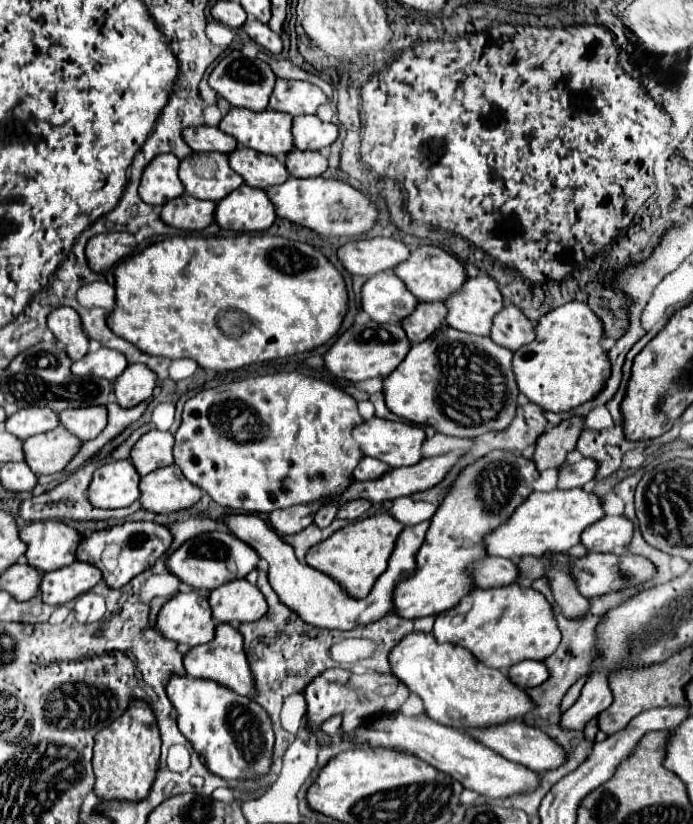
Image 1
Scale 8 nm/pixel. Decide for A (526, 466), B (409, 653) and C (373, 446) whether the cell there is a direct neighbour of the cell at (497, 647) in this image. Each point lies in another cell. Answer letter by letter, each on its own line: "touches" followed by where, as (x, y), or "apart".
A: touches (456, 603)
B: touches (469, 651)
C: apart

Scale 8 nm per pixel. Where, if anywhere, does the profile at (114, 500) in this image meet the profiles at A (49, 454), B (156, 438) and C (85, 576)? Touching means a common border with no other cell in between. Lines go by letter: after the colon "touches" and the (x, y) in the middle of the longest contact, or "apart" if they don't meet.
A: apart
B: touches (135, 467)
C: apart

